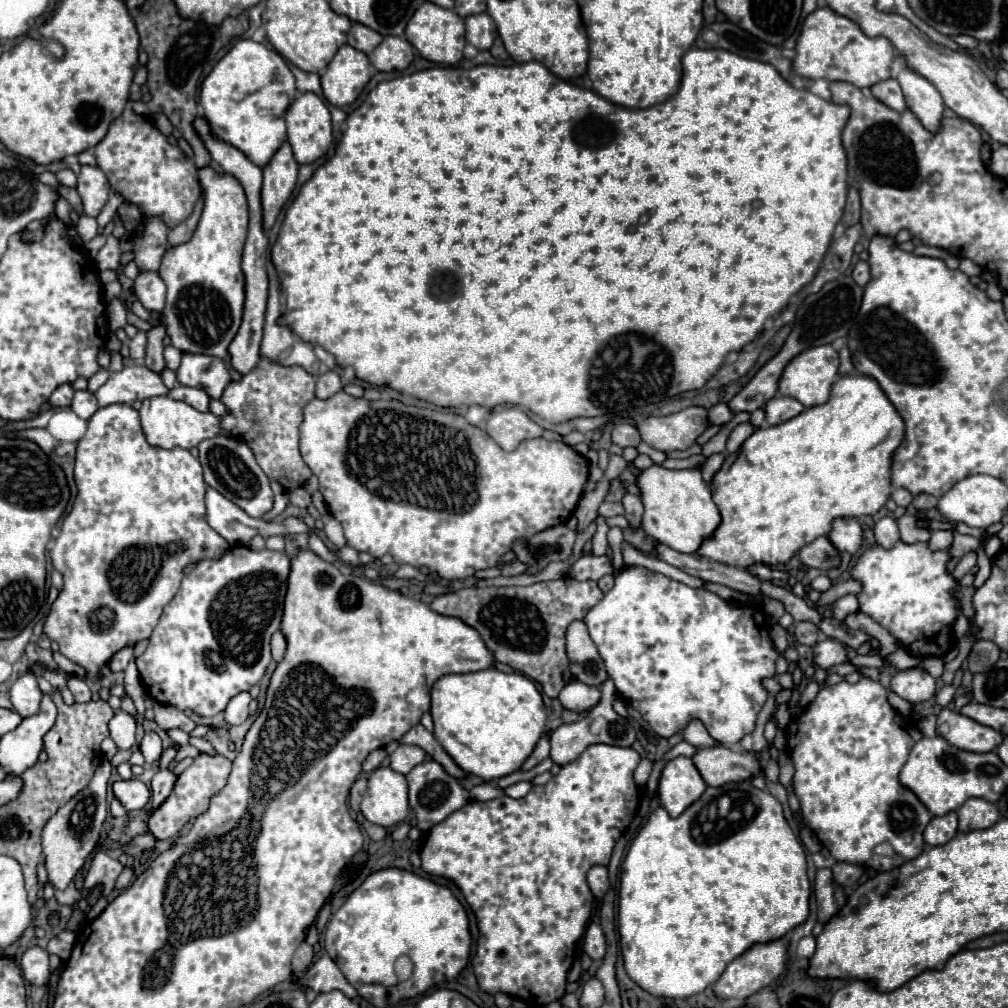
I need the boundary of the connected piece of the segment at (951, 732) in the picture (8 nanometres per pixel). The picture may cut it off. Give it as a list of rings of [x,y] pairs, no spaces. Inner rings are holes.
[[[942,708],[938,714],[936,734],[942,736],[948,744],[968,752],[992,752],[1004,740],[1004,736],[994,728],[978,724],[976,720],[952,708]]]

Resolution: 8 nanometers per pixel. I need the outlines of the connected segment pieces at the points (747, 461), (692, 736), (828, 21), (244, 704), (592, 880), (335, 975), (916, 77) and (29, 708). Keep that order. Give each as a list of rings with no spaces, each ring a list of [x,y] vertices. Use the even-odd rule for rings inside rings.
[[[866,374],[840,376],[826,404],[806,408],[784,424],[758,428],[742,444],[738,460],[728,470],[720,470],[714,476],[710,486],[716,488],[716,506],[722,514],[722,524],[718,532],[702,544],[698,554],[738,568],[748,568],[756,562],[778,566],[786,564],[798,548],[810,544],[818,536],[826,536],[834,518],[874,516],[890,498],[892,458],[902,440],[904,420],[880,384]]]
[[[692,720],[686,730],[684,730],[684,740],[696,748],[704,748],[704,746],[718,746],[718,742],[708,734],[706,726],[700,720]]]
[[[818,8],[802,24],[802,34],[796,42],[796,58],[792,62],[792,68],[804,78],[842,80],[858,88],[870,88],[890,78],[892,58],[894,46],[890,44],[890,40],[882,36],[870,38],[852,20],[830,12],[830,8]]]
[[[240,692],[238,696],[234,696],[226,710],[224,710],[224,720],[230,724],[230,726],[236,726],[236,724],[242,724],[250,712],[248,712],[248,704],[250,704],[250,694],[248,692]]]
[[[592,866],[588,872],[588,884],[596,898],[604,898],[608,890],[608,868],[606,866]]]
[[[328,954],[320,956],[306,970],[306,974],[300,978],[300,982],[302,982],[302,986],[308,986],[308,988],[312,988],[318,994],[320,992],[330,992],[330,990],[342,990],[350,998],[358,996],[356,988],[346,980],[346,976],[340,972],[336,962]]]
[[[906,64],[898,72],[896,80],[900,82],[902,92],[906,96],[906,111],[914,112],[930,132],[938,132],[944,102],[934,84],[912,68],[908,68]]]
[[[28,670],[24,676],[20,676],[12,688],[10,688],[10,702],[14,706],[14,710],[28,718],[34,716],[40,708],[40,700],[42,700],[42,692],[38,688],[36,676],[32,674],[32,670]]]

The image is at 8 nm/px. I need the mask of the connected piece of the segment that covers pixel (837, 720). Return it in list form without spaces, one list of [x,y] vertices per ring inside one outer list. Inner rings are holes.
[[[862,676],[856,684],[822,686],[814,702],[788,726],[786,740],[794,764],[794,794],[800,800],[804,822],[830,850],[832,858],[874,870],[890,870],[922,852],[922,832],[932,814],[898,780],[922,732],[890,706],[888,692],[880,682]]]

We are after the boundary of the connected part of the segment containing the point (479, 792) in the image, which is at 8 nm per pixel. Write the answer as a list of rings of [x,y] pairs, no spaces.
[[[484,782],[484,784],[478,784],[470,790],[470,796],[476,800],[494,800],[498,796],[502,796],[504,790],[500,786],[496,786],[494,782]]]

